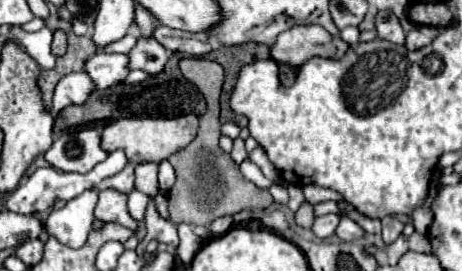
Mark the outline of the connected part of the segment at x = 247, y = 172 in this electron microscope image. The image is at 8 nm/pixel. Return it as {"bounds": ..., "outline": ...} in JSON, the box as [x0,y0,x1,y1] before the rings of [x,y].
{"bounds":[240,160,274,188],"outline":[[[244,160],[244,162],[240,164],[240,170],[242,170],[244,178],[250,180],[250,182],[254,182],[258,188],[270,188],[270,186],[274,184],[274,182],[270,182],[270,180],[260,172],[260,168],[258,168],[256,164],[252,164],[250,160]]]}

